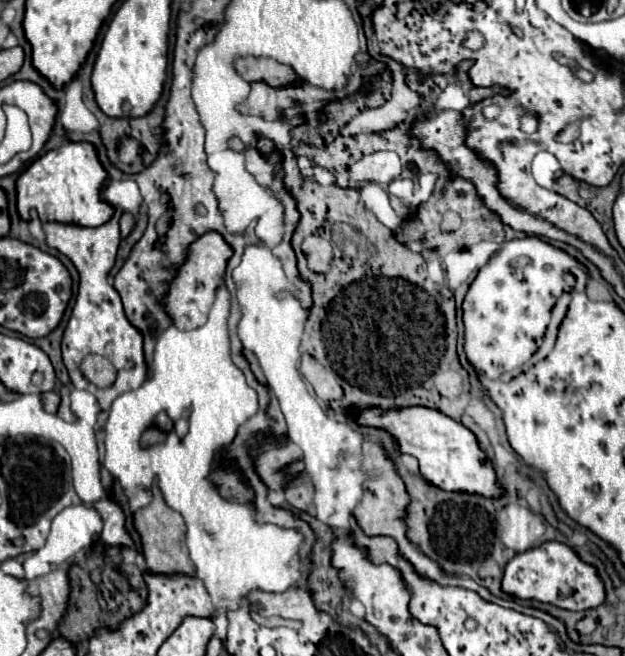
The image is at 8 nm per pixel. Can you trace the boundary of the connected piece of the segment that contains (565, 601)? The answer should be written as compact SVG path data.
M547 541L535 549L517 553L505 567L505 575L501 581L503 593L527 601L551 603L559 609L567 611L585 611L598 607L605 601L605 587L603 581L597 577L597 571L583 563L573 549L563 543Z

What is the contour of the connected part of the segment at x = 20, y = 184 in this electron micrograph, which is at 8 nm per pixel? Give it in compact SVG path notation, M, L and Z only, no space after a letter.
M67 143L35 159L17 179L17 213L23 221L37 215L43 223L73 219L85 227L97 227L111 219L113 209L101 201L101 189L107 179L91 143Z

